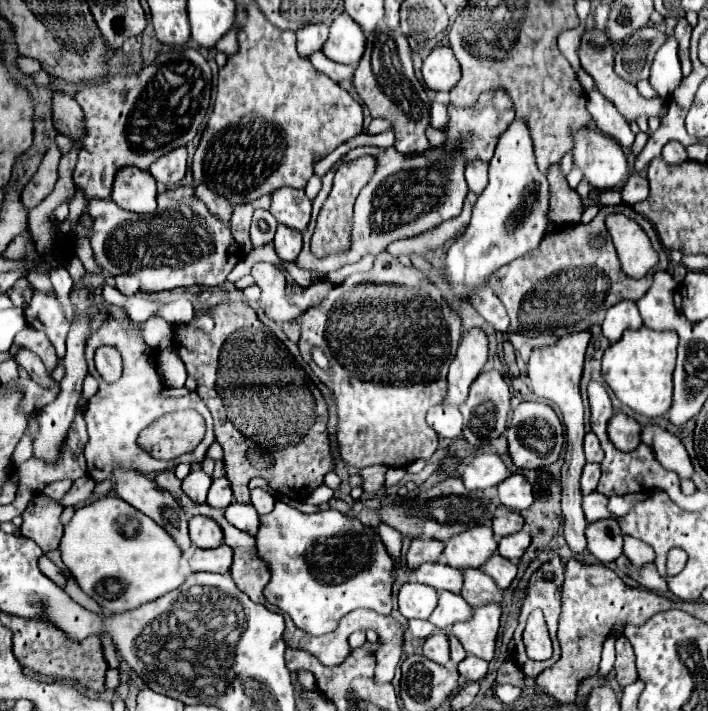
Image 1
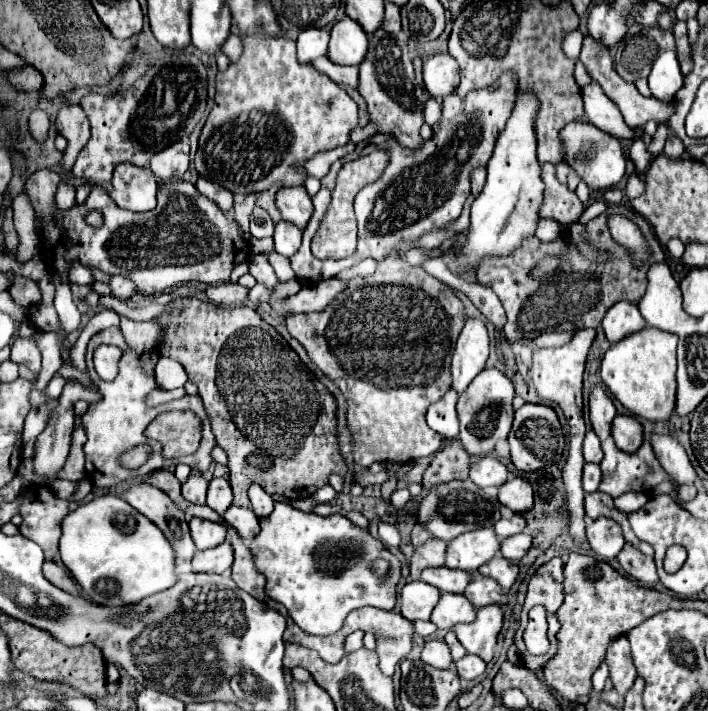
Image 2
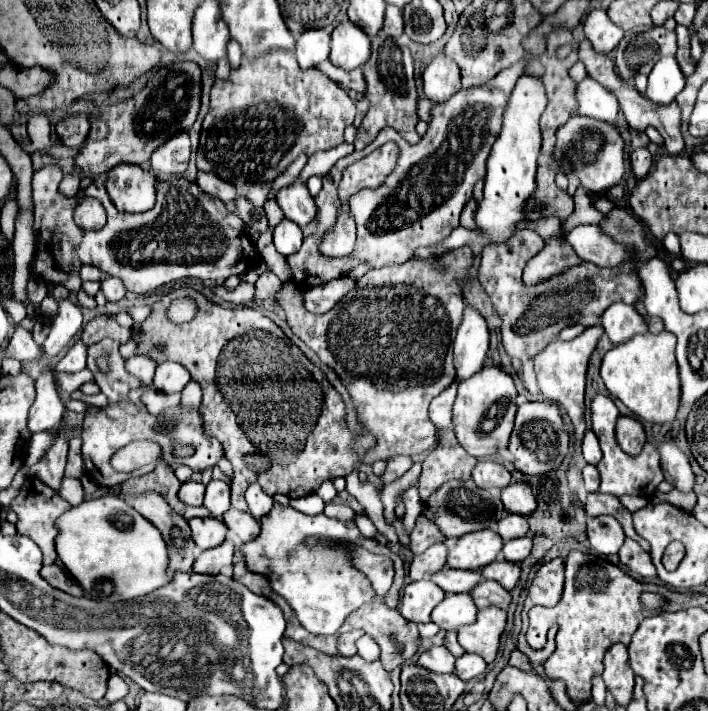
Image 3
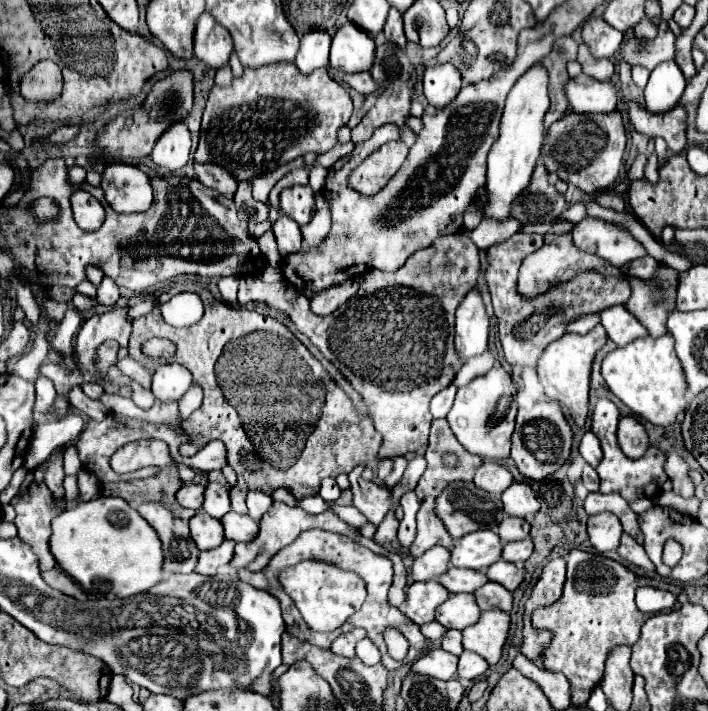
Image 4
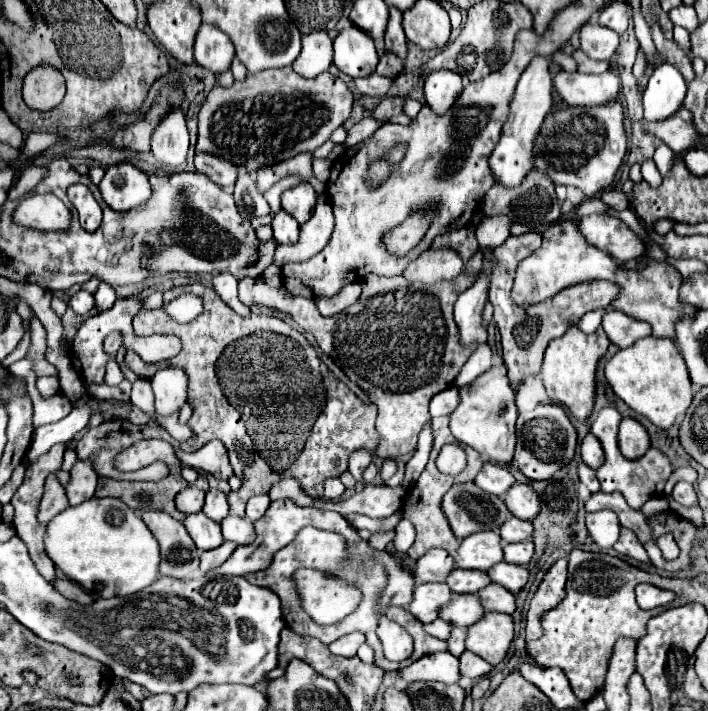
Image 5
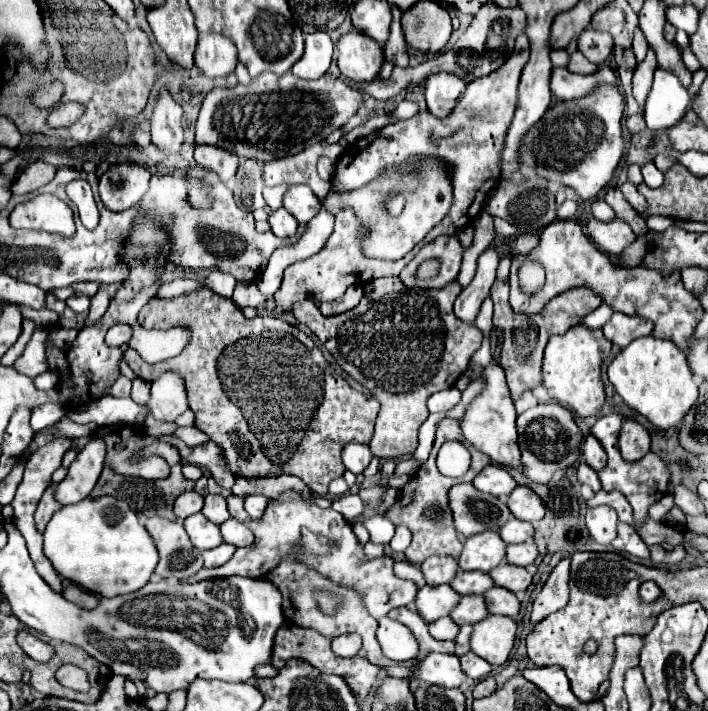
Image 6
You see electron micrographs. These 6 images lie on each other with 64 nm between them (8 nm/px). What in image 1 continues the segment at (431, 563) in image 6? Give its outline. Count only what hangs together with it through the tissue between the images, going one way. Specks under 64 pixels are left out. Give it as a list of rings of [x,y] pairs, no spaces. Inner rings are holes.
[[[414,538],[410,542],[408,554],[406,554],[406,562],[408,568],[416,568],[424,562],[438,562],[444,550],[444,542],[440,540],[432,540],[432,538]]]

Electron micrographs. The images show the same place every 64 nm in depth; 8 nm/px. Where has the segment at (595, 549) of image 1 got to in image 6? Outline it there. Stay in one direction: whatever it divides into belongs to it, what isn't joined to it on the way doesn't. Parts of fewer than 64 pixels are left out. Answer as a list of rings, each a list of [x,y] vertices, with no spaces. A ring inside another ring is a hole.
[[[608,506],[590,508],[586,512],[586,528],[590,530],[590,536],[598,544],[612,544],[612,540],[616,538],[616,526],[618,526],[616,512]]]

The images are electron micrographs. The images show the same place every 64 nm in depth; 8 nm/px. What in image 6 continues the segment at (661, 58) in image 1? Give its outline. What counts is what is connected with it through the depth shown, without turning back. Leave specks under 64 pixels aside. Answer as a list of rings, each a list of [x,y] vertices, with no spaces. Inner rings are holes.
[[[656,68],[650,94],[644,104],[644,120],[652,132],[664,132],[674,126],[688,110],[690,94],[678,76],[666,68]]]

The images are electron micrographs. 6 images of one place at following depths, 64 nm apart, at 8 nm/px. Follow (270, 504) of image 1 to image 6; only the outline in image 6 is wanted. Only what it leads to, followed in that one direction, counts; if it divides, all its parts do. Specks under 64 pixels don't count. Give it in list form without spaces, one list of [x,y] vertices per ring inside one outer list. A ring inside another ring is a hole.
[[[252,494],[252,496],[246,496],[246,502],[244,502],[244,508],[246,512],[250,514],[250,518],[260,518],[264,514],[268,506],[268,498],[264,494]]]

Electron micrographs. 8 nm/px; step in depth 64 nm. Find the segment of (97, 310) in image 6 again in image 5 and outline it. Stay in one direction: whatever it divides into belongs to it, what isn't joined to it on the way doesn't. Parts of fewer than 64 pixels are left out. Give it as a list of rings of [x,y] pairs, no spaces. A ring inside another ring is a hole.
[[[100,282],[98,290],[96,290],[96,294],[94,294],[94,300],[96,300],[96,308],[98,308],[98,310],[108,310],[108,308],[112,308],[112,304],[118,300],[118,296],[116,296],[116,290],[114,290],[110,284],[102,284],[102,282]]]

